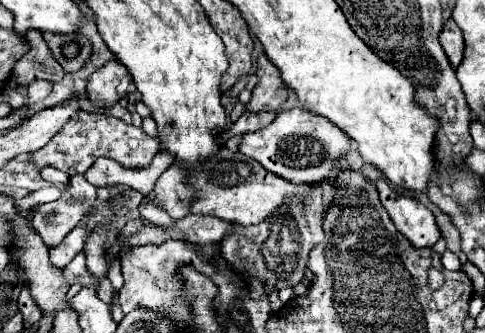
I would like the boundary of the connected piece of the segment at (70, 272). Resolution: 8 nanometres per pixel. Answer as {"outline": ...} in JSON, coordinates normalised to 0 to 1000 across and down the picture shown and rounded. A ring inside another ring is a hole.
{"outline":[[[161,763],[161,769],[132,805],[132,835],[136,835],[140,865],[144,865],[148,853],[179,859],[194,847],[194,835],[186,829],[186,817],[177,817],[173,763]]]}

